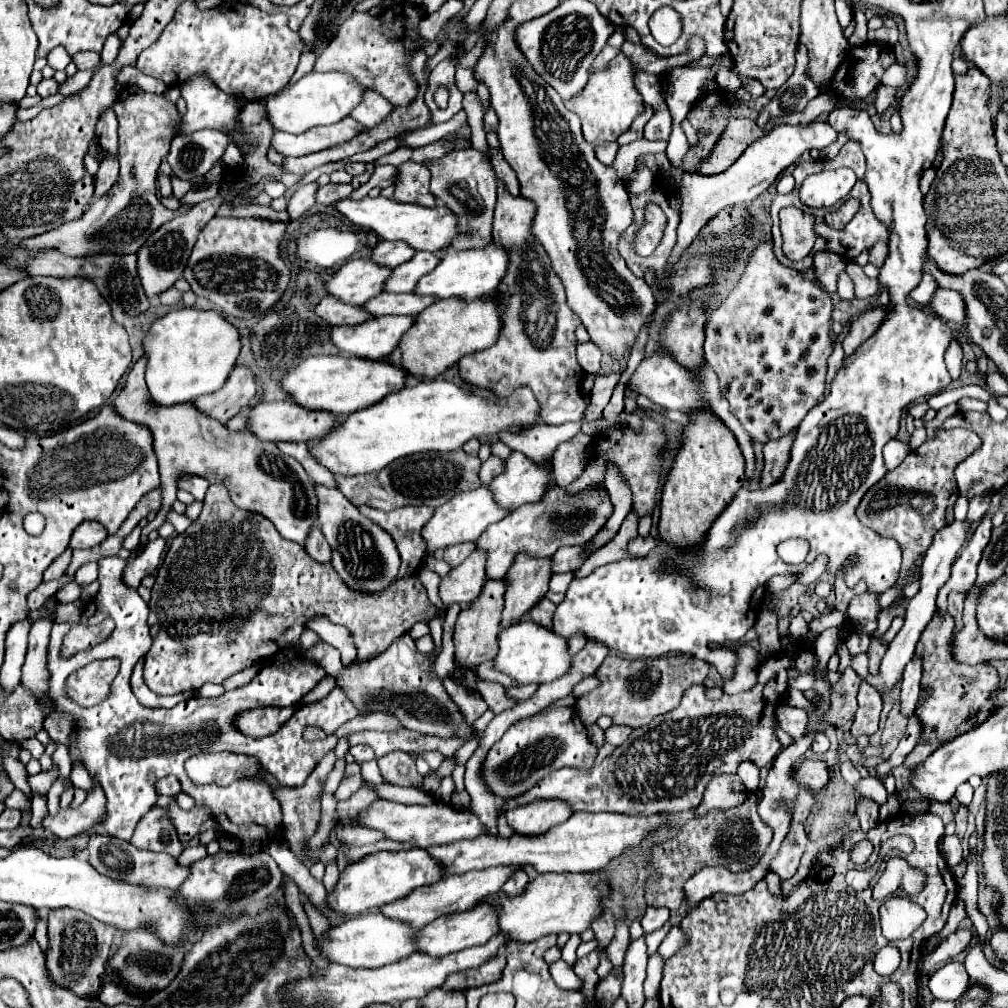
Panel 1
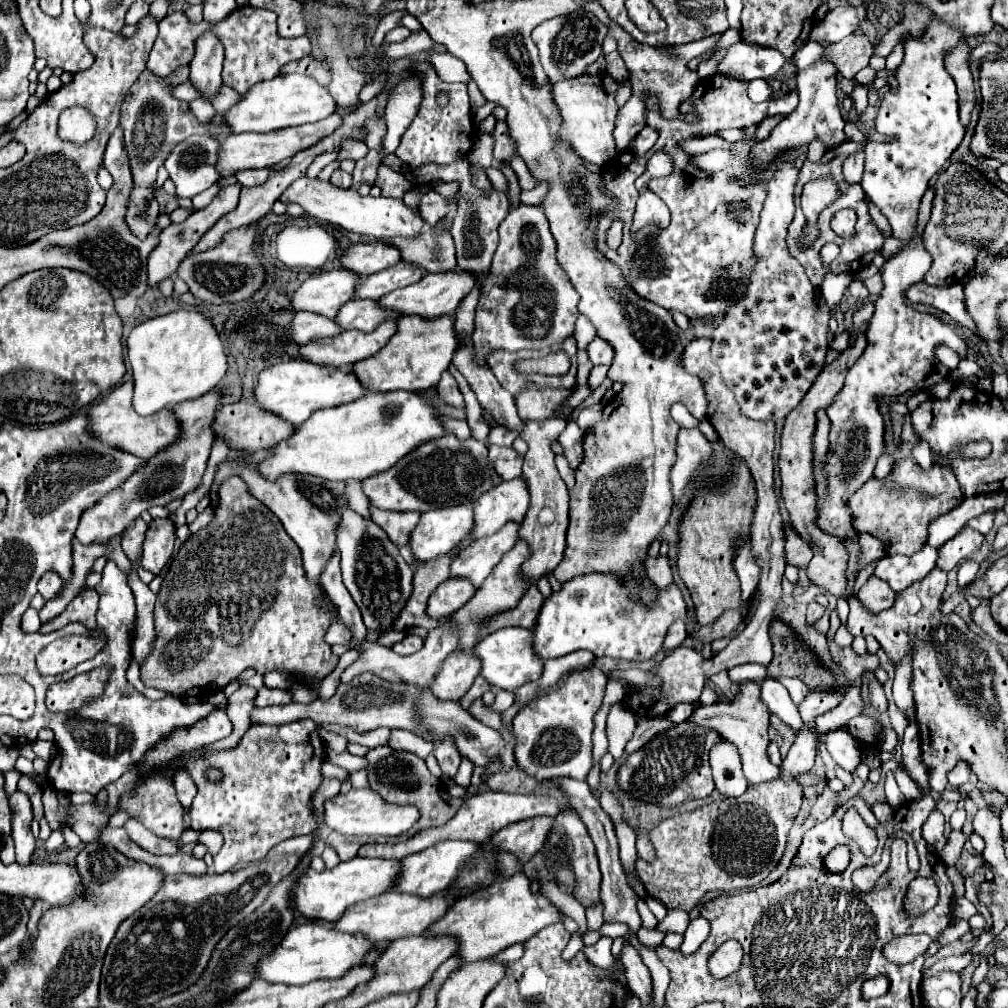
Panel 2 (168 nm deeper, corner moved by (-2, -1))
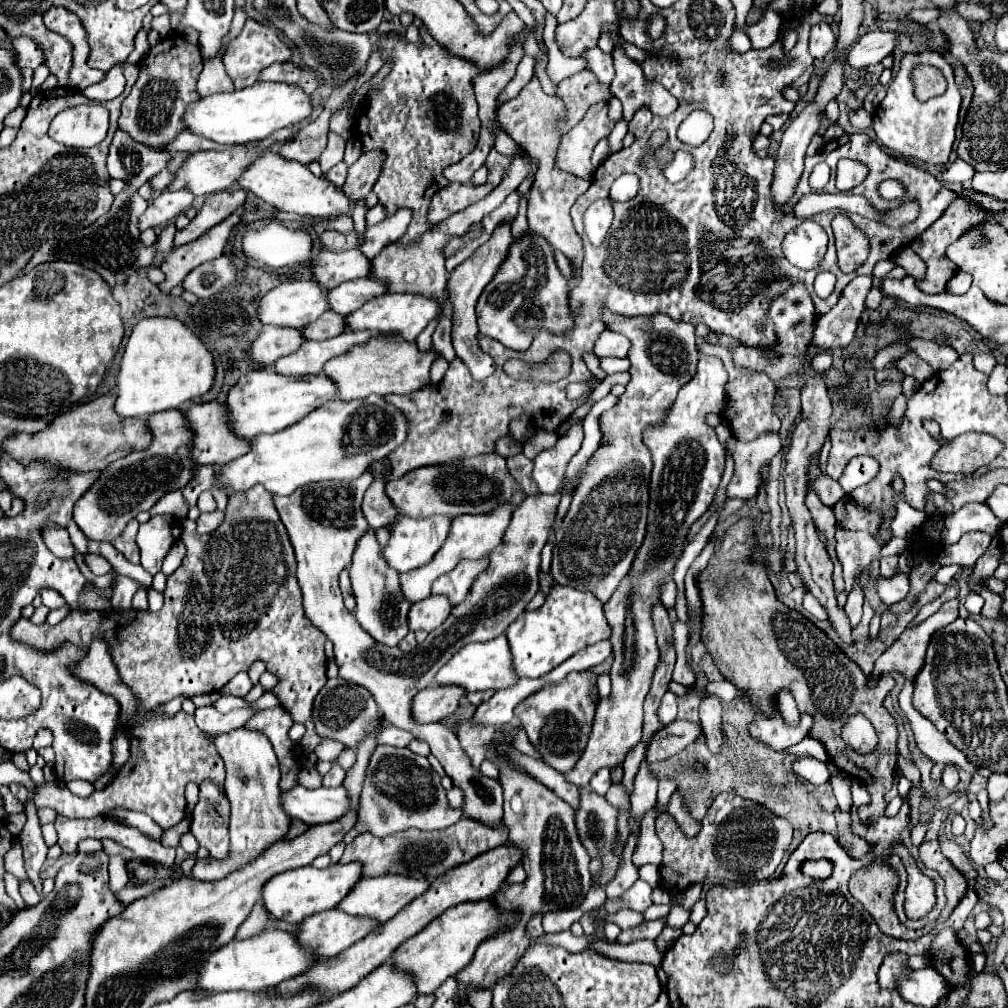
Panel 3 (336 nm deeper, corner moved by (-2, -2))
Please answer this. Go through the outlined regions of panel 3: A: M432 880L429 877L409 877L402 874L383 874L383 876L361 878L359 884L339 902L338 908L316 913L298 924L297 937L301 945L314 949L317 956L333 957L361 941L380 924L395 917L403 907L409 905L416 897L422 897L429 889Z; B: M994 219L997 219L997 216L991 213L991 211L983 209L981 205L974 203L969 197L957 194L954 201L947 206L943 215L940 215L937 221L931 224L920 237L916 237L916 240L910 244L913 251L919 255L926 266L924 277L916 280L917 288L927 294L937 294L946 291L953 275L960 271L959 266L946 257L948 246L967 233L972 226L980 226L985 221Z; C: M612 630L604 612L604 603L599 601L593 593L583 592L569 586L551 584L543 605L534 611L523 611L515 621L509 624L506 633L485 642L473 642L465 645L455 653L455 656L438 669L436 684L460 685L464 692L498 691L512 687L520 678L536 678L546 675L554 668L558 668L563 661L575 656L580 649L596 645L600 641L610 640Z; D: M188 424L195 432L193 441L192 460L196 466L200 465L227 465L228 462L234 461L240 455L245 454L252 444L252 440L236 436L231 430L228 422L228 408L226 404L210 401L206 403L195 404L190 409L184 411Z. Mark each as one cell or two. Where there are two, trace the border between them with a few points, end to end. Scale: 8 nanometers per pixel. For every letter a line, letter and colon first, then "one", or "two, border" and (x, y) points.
A: two, border (337, 908), (351, 915), (372, 916), (381, 923)
B: one
C: two, border (504, 634), (510, 648), (511, 665), (515, 673), (520, 677)
D: one

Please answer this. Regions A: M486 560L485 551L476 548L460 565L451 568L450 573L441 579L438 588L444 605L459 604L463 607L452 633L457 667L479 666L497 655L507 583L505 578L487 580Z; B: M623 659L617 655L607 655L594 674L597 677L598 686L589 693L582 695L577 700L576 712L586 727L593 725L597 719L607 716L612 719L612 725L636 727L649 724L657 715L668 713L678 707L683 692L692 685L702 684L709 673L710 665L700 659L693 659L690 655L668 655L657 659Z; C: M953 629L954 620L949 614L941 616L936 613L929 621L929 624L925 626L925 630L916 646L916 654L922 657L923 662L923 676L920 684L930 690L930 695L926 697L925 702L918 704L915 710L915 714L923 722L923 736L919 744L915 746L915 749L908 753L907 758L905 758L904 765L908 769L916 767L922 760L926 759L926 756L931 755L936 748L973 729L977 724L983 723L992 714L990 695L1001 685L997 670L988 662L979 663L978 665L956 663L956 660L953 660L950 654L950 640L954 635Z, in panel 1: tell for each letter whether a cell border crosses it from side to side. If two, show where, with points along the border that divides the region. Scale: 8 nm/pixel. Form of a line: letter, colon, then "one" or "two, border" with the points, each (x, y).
A: two, border (486, 579), (475, 598), (463, 607)
B: one
C: one

